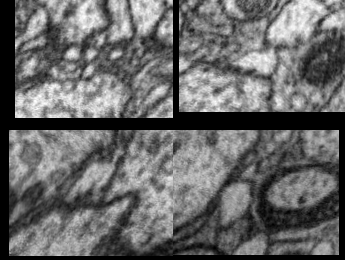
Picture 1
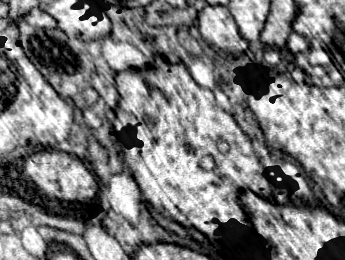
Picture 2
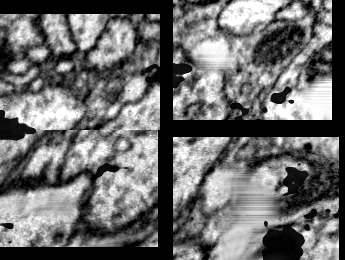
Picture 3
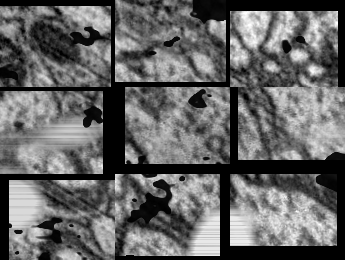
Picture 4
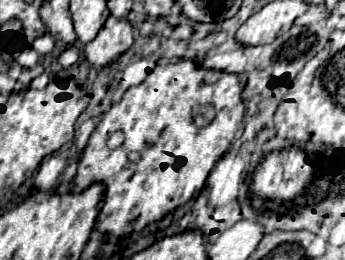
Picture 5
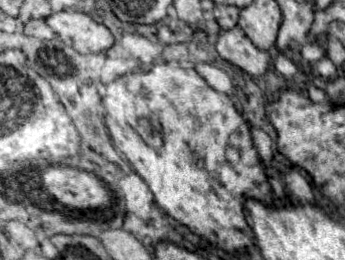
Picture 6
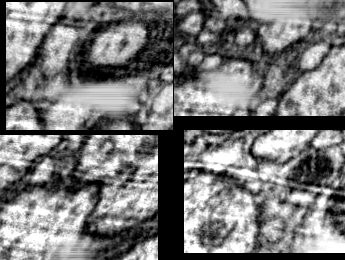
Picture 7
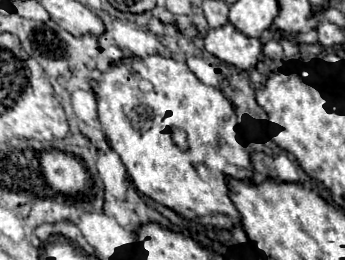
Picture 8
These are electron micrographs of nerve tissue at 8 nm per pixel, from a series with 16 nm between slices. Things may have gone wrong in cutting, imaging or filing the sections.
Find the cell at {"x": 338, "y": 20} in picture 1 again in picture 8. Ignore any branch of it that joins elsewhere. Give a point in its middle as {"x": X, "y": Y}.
{"x": 33, "y": 10}

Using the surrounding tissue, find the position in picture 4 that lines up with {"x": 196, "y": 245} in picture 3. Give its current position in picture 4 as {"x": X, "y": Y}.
{"x": 132, "y": 230}

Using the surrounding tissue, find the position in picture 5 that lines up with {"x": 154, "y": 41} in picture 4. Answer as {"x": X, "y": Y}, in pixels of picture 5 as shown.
{"x": 190, "y": 57}

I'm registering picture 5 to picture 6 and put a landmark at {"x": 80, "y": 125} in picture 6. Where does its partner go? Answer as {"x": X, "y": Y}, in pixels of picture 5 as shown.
{"x": 272, "y": 105}

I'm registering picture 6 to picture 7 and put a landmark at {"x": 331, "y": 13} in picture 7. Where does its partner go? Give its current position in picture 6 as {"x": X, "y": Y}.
{"x": 194, "y": 38}

